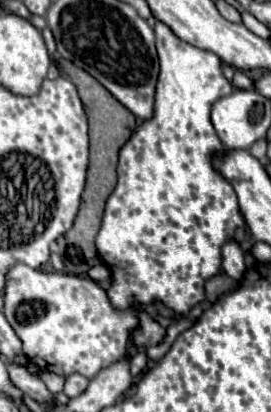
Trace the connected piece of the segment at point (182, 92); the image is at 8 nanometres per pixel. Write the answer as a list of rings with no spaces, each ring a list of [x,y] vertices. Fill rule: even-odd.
[[[157,21],[155,25],[155,39],[161,63],[155,113],[135,129],[131,139],[119,151],[117,187],[107,199],[101,231],[95,243],[101,259],[113,273],[113,285],[107,293],[115,307],[127,309],[133,307],[135,301],[153,303],[159,299],[169,309],[187,313],[193,305],[205,299],[205,281],[219,273],[223,243],[233,237],[237,227],[245,225],[231,183],[211,165],[211,155],[225,147],[217,133],[213,133],[209,109],[213,107],[213,101],[229,95],[233,87],[223,77],[217,55],[181,41],[163,21]]]

